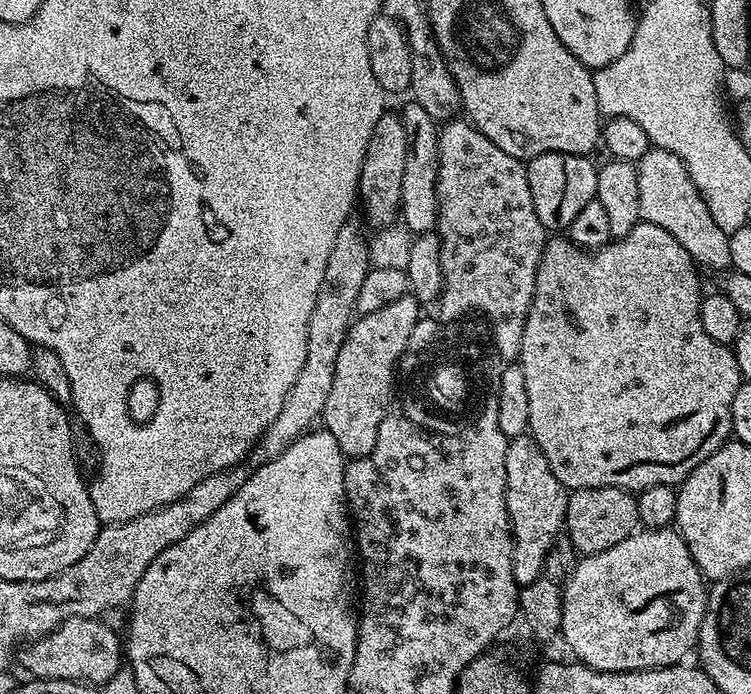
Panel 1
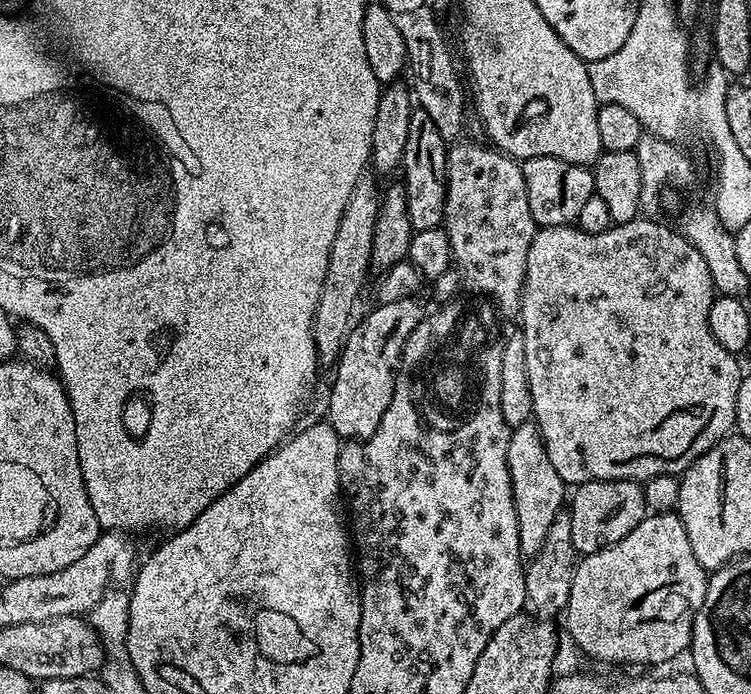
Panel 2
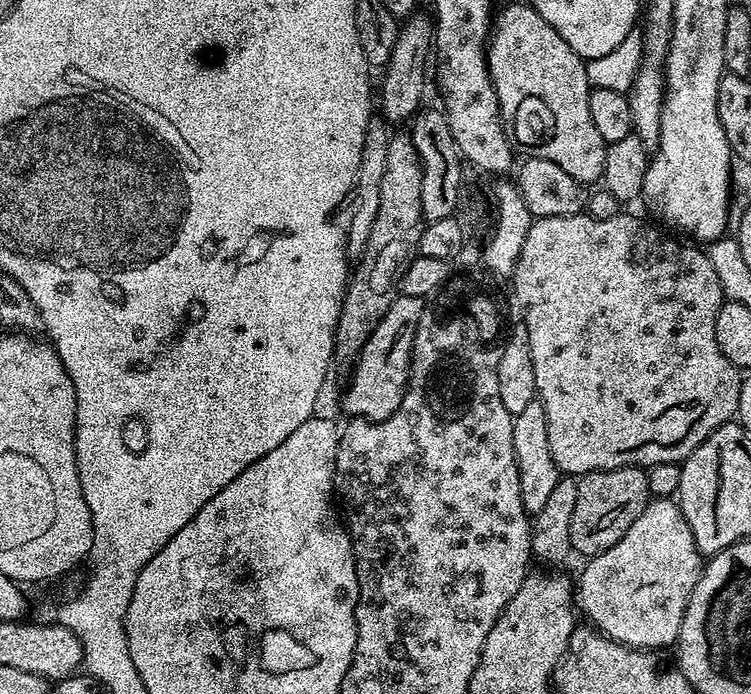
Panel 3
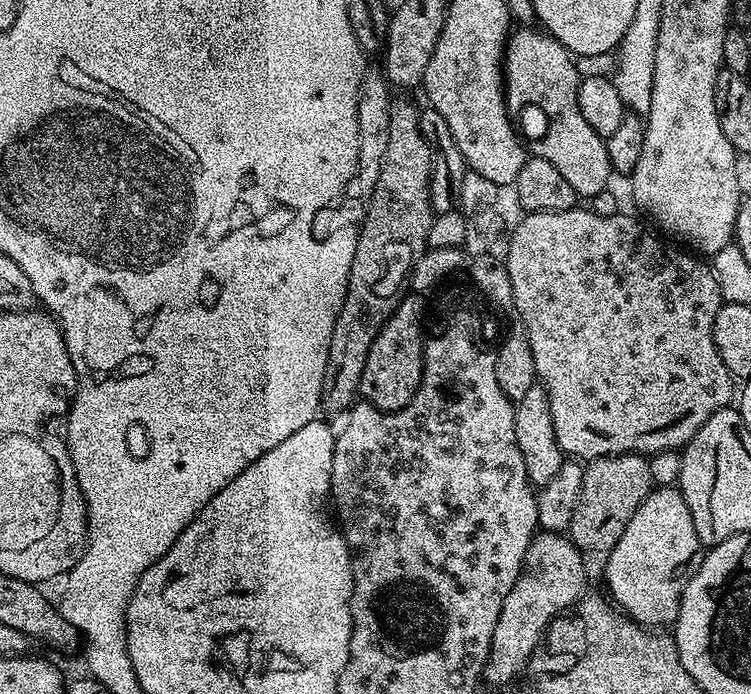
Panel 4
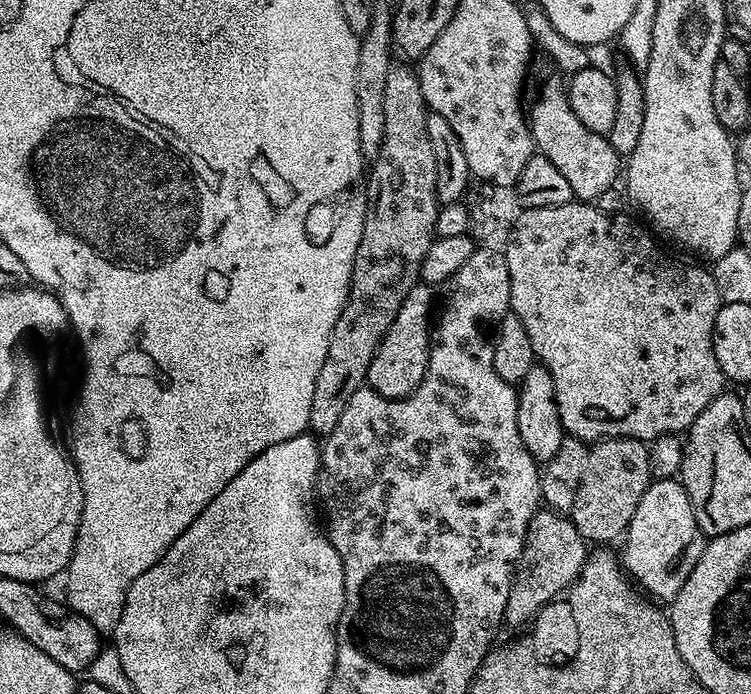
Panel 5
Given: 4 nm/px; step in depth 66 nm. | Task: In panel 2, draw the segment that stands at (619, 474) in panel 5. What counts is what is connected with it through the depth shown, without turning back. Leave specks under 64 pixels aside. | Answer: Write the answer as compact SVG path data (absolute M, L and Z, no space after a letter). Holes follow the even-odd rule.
M595 480L575 485L570 496L570 534L577 553L589 556L614 546L642 522L648 512L644 489L635 480Z

